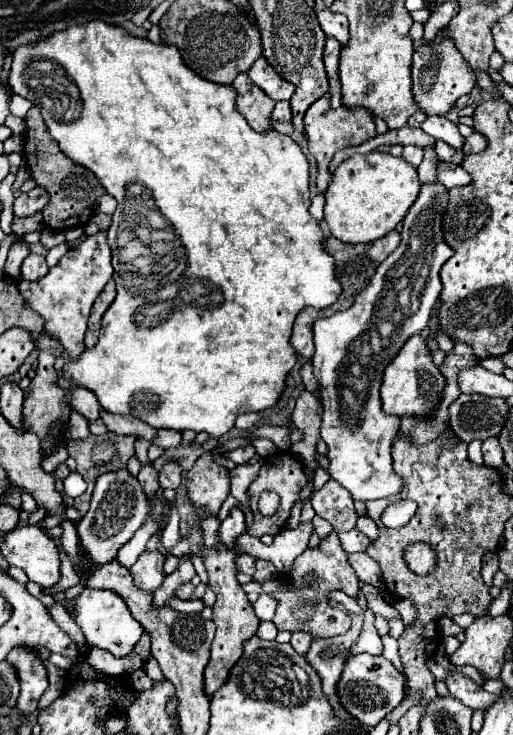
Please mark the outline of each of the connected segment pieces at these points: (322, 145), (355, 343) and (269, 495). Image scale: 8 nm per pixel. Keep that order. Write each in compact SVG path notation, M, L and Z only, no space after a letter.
M326 93L320 97L316 103L310 105L310 109L304 115L304 131L308 139L308 151L316 157L318 163L318 191L326 191L332 175L328 173L330 161L336 151L352 145L360 145L372 137L376 137L376 127L374 127L374 117L358 107L358 109L348 109L348 107L338 107L336 111L330 107L330 95Z
M436 179L436 183L424 183L420 189L420 195L416 203L410 207L402 221L400 229L400 245L396 251L378 265L374 277L370 279L370 285L354 299L354 305L346 311L338 311L332 317L318 319L314 323L314 345L316 353L312 357L314 375L320 381L320 397L324 407L324 419L320 435L328 445L328 459L330 459L330 475L346 487L354 501L372 501L382 499L400 493L404 481L394 473L392 469L392 455L390 447L398 433L400 417L388 415L382 411L380 401L380 385L382 385L382 373L386 363L394 359L394 355L400 351L400 347L406 343L408 337L414 333L422 333L430 319L430 309L434 307L436 299L440 297L442 283L440 283L440 267L452 257L452 247L446 245L444 233L442 233L442 217L444 207L448 205L448 189Z
M264 491L260 495L260 501L258 501L258 509L262 515L274 515L276 509L278 509L278 503L280 503L280 497L272 491Z

